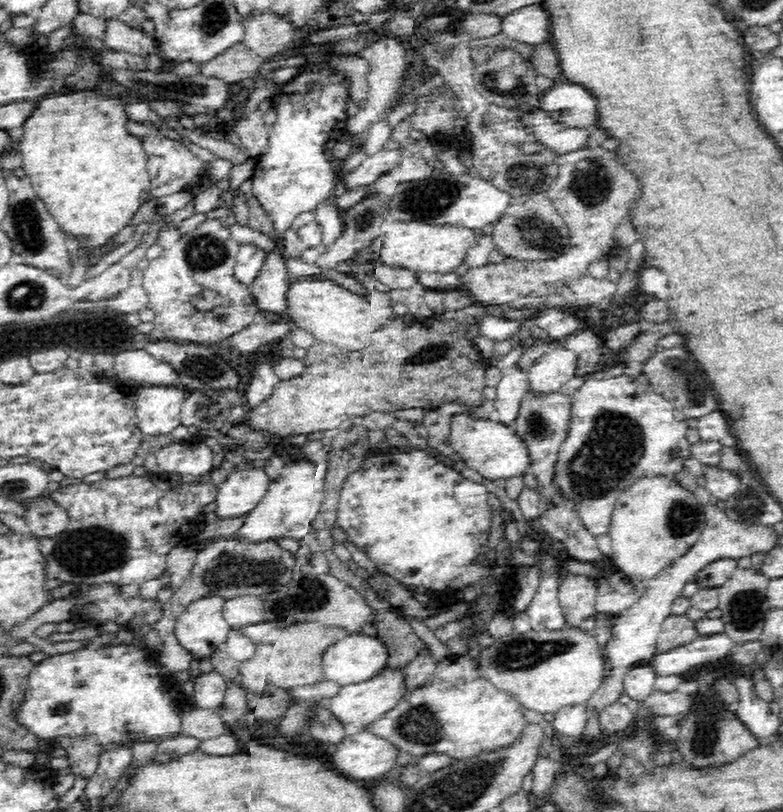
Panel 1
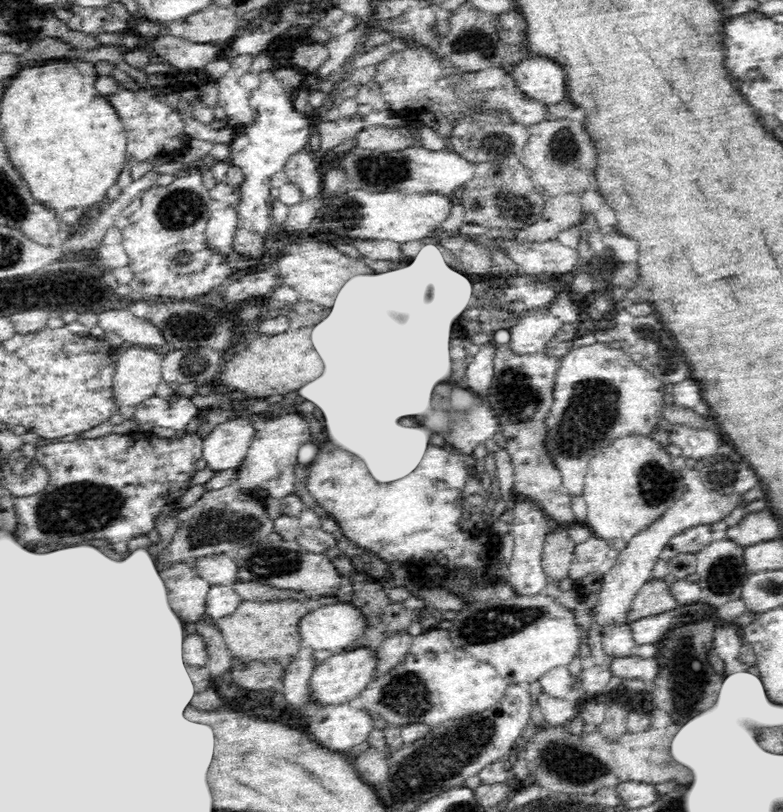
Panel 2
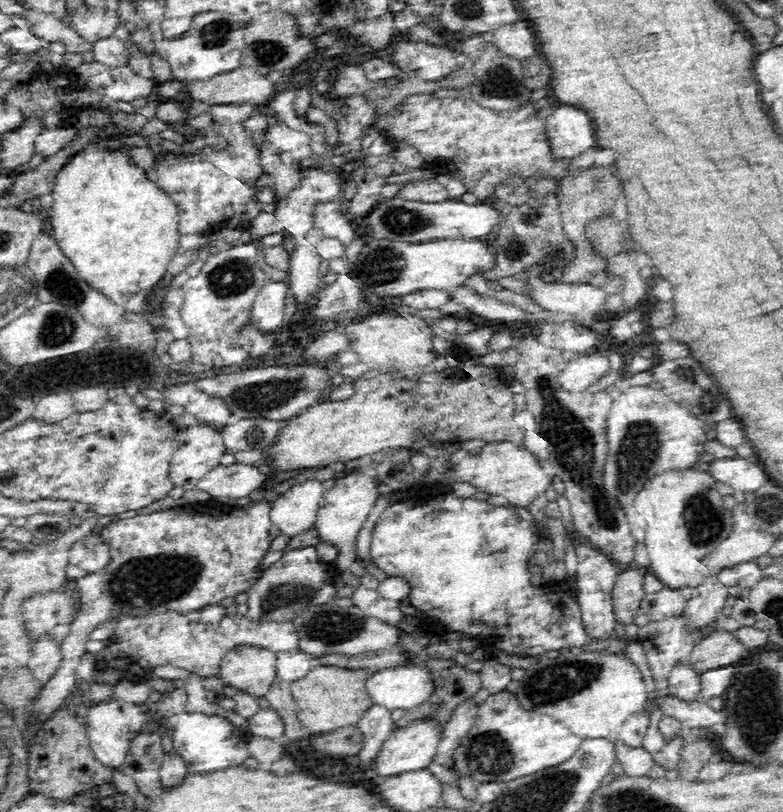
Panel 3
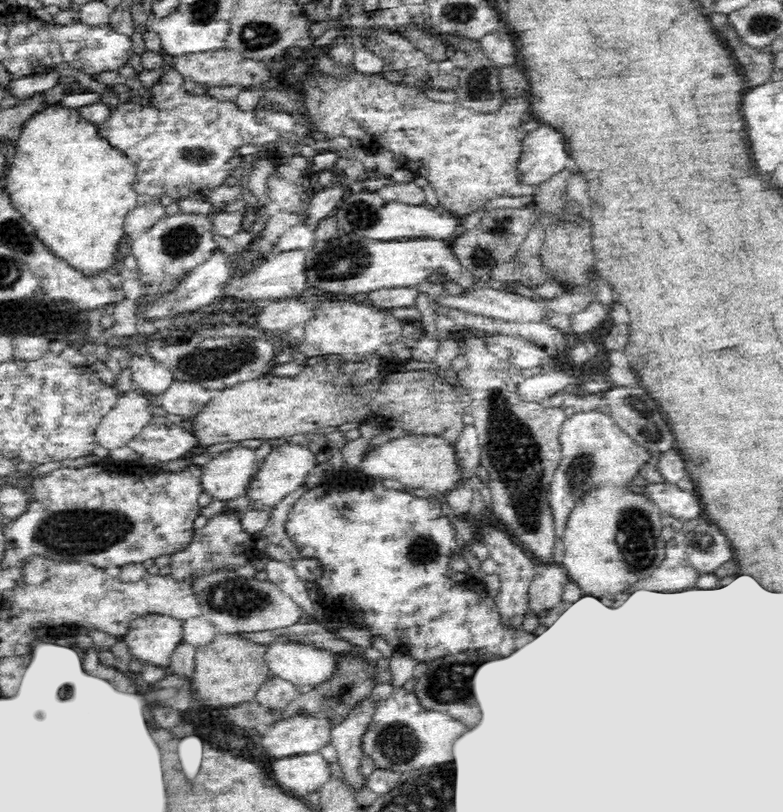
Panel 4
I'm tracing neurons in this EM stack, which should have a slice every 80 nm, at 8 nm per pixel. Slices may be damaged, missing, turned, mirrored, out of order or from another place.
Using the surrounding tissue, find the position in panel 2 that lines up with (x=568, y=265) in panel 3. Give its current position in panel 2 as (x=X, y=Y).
(x=529, y=222)

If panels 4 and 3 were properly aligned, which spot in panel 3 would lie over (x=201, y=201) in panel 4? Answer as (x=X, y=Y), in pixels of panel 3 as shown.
(x=245, y=235)

